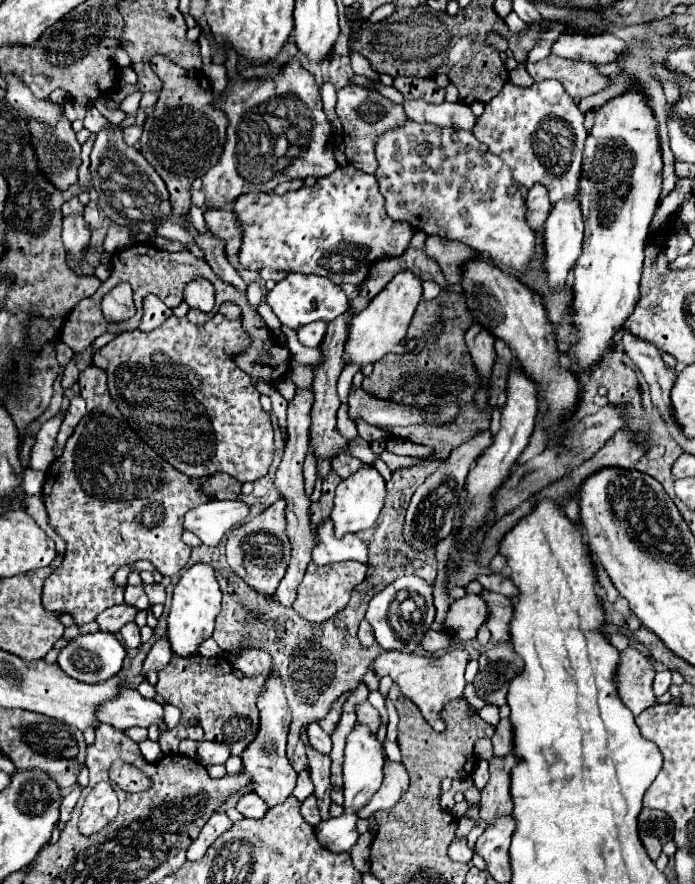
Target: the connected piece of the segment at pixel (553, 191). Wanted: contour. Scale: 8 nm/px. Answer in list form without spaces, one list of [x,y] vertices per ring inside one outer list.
[[[558,80],[536,82],[530,88],[506,82],[500,94],[484,106],[484,114],[472,132],[512,168],[514,180],[522,186],[546,186],[552,204],[576,196],[588,132],[584,128],[584,114]]]

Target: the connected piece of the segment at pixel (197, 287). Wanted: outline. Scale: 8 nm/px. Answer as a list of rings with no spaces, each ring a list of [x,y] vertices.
[[[204,278],[192,280],[184,288],[184,302],[190,308],[198,308],[202,312],[210,312],[214,308],[214,286]]]

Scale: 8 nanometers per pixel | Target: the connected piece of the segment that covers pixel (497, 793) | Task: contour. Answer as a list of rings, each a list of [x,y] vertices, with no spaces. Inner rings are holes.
[[[514,754],[492,756],[490,758],[490,780],[482,790],[480,798],[480,818],[494,820],[496,816],[512,812],[512,796],[510,796],[510,772],[518,764]]]

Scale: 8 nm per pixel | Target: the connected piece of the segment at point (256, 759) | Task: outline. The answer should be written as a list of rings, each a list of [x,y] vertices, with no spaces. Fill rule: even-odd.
[[[272,672],[272,676],[266,678],[260,698],[256,700],[256,706],[260,712],[260,732],[256,734],[256,740],[252,740],[252,744],[248,744],[248,748],[242,752],[242,762],[244,762],[244,770],[252,774],[254,792],[268,806],[276,806],[282,804],[296,786],[296,772],[286,758],[286,734],[290,726],[290,708],[286,704],[284,684],[280,680],[280,674]]]

